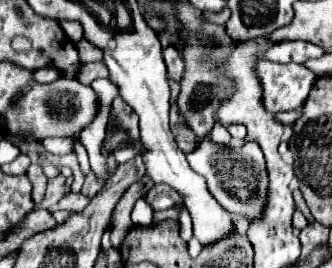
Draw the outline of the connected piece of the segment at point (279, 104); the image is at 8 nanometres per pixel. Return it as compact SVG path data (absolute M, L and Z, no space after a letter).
M260 61L254 65L254 69L262 85L262 105L274 115L282 111L302 109L316 81L316 75L312 71L296 63L282 65Z

